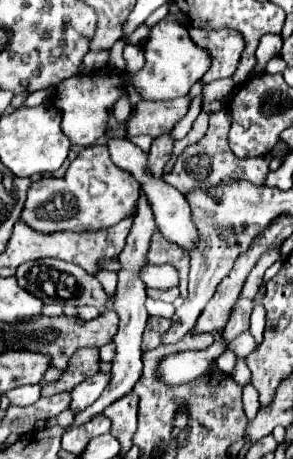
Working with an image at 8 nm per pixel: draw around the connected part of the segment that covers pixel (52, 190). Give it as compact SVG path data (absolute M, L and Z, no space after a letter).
M95 144L77 154L63 178L41 178L29 186L21 220L41 234L53 234L59 230L103 230L129 218L135 212L137 198L139 182L135 182L133 174L119 170L111 162L105 144Z

